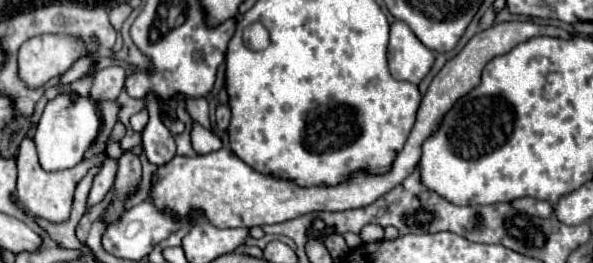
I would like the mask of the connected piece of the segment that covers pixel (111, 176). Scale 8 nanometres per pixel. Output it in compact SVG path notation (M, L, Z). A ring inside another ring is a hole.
M107 158L98 174L94 177L92 189L87 198L87 210L100 203L112 187L118 169L118 161Z

